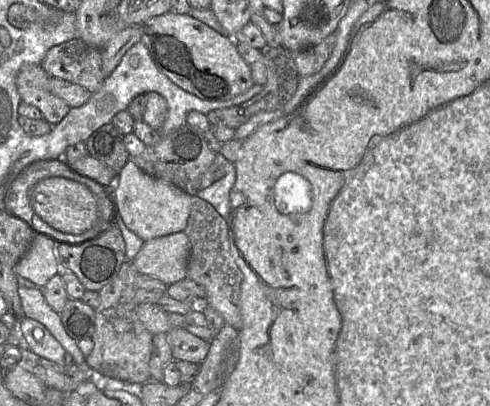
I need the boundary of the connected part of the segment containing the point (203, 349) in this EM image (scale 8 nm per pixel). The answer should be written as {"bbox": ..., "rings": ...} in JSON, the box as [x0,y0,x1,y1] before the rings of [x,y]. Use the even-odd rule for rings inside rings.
{"bbox":[168,327,209,364],"rings":[[[171,327],[168,341],[173,360],[186,360],[201,364],[207,356],[209,342],[205,341],[183,327]]]}

